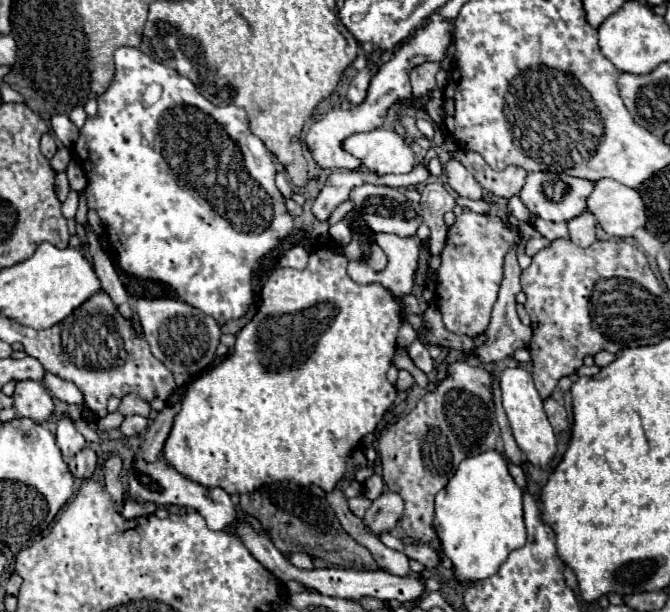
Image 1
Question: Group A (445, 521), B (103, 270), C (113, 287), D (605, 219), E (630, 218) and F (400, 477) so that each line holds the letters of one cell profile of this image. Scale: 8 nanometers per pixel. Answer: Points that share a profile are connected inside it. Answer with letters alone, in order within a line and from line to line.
A
B C
D E
F

